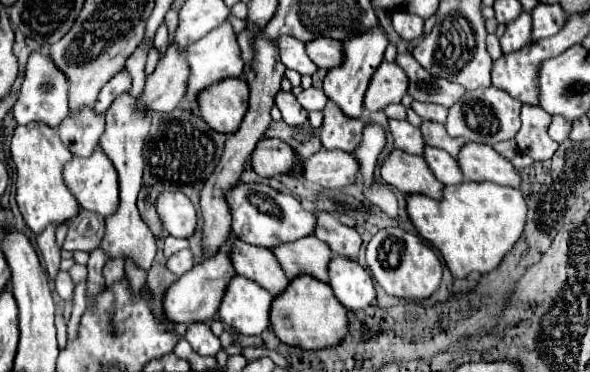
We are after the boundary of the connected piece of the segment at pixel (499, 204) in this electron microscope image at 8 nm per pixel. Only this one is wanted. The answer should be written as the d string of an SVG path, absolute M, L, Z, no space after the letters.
M461 182L457 186L445 186L443 192L443 200L425 198L421 194L407 196L411 222L431 246L439 248L453 278L463 280L473 272L481 276L489 274L523 234L527 202L521 190L491 182Z

